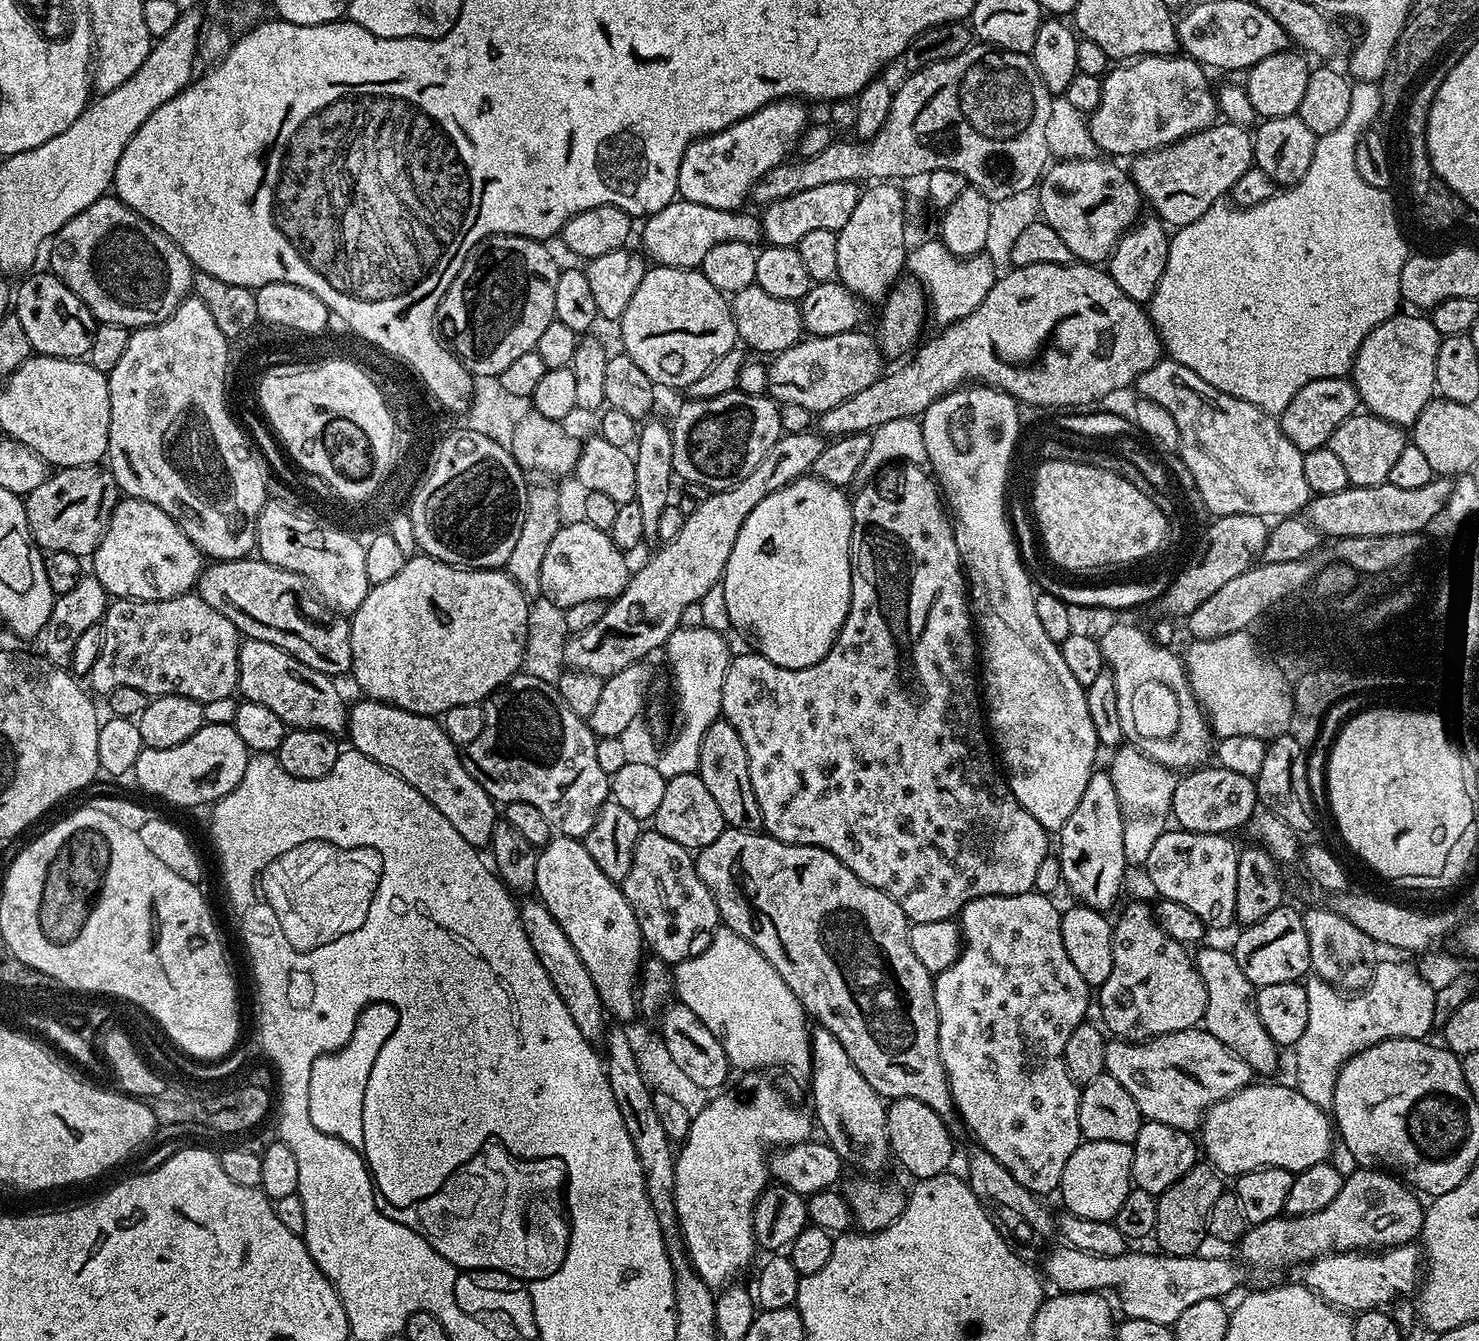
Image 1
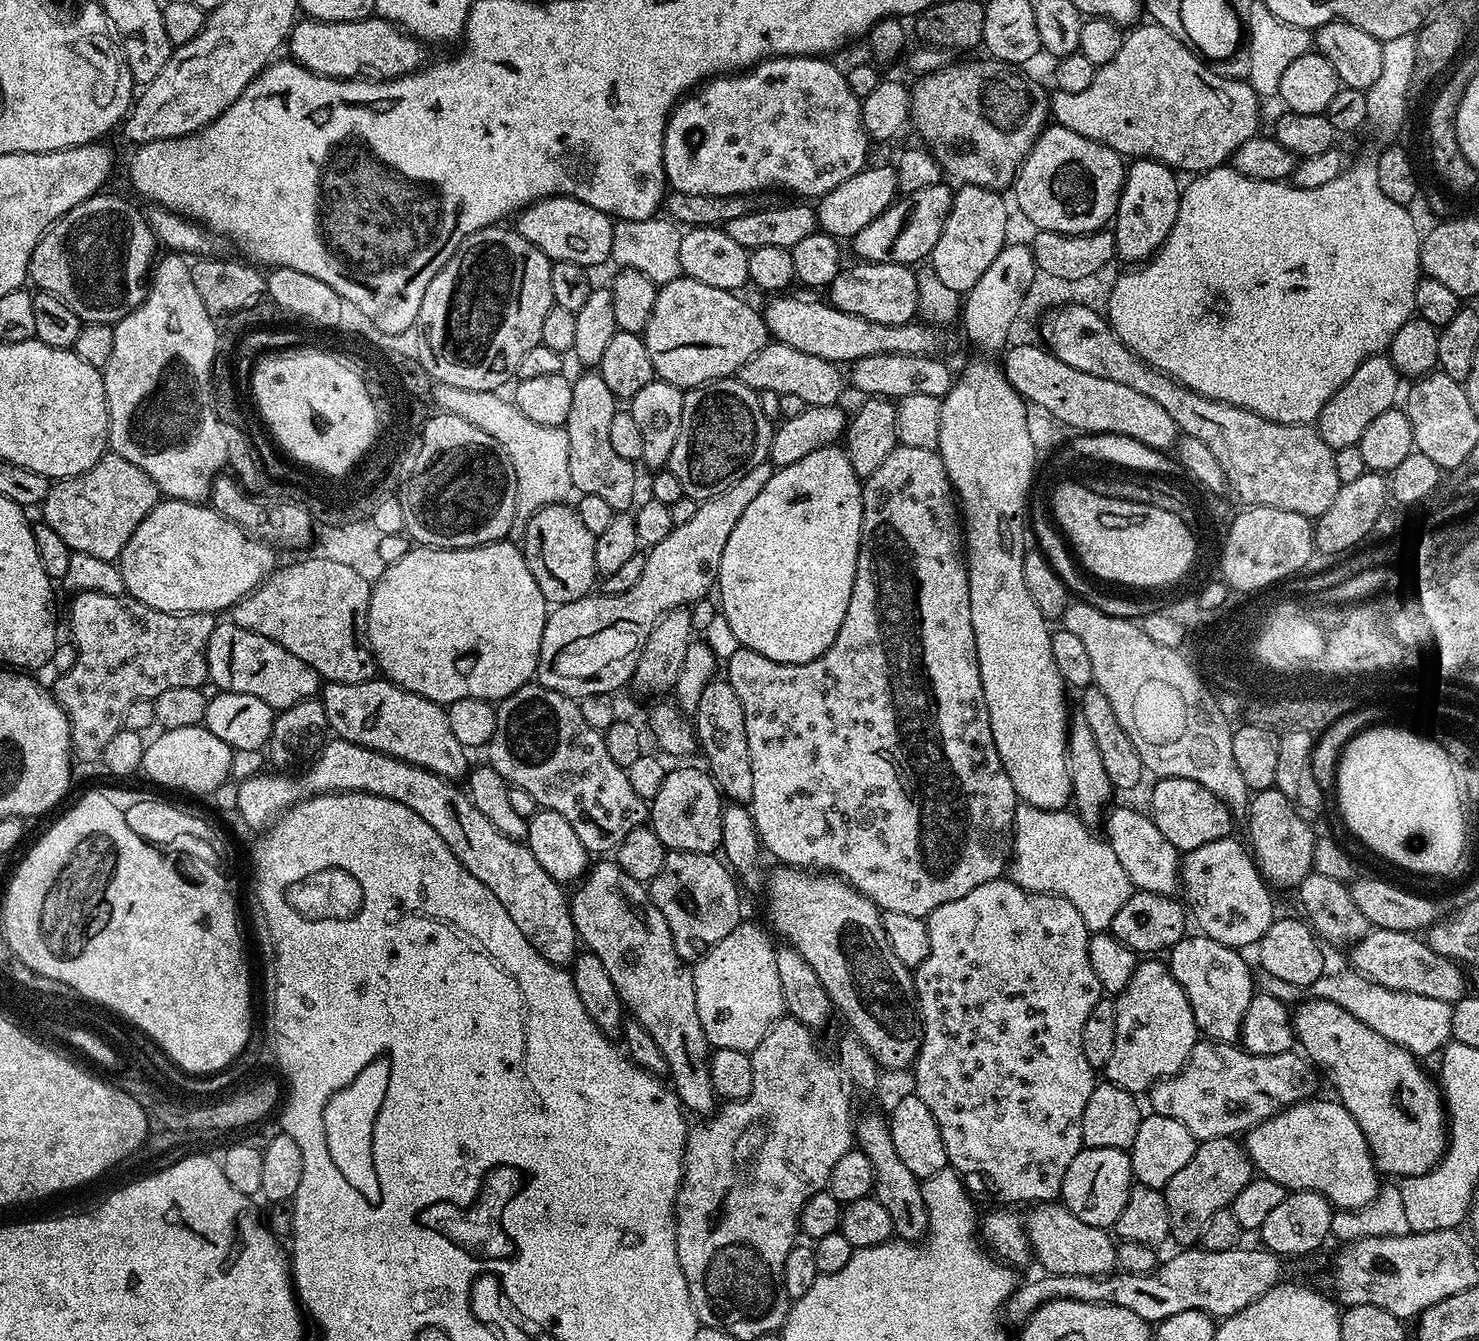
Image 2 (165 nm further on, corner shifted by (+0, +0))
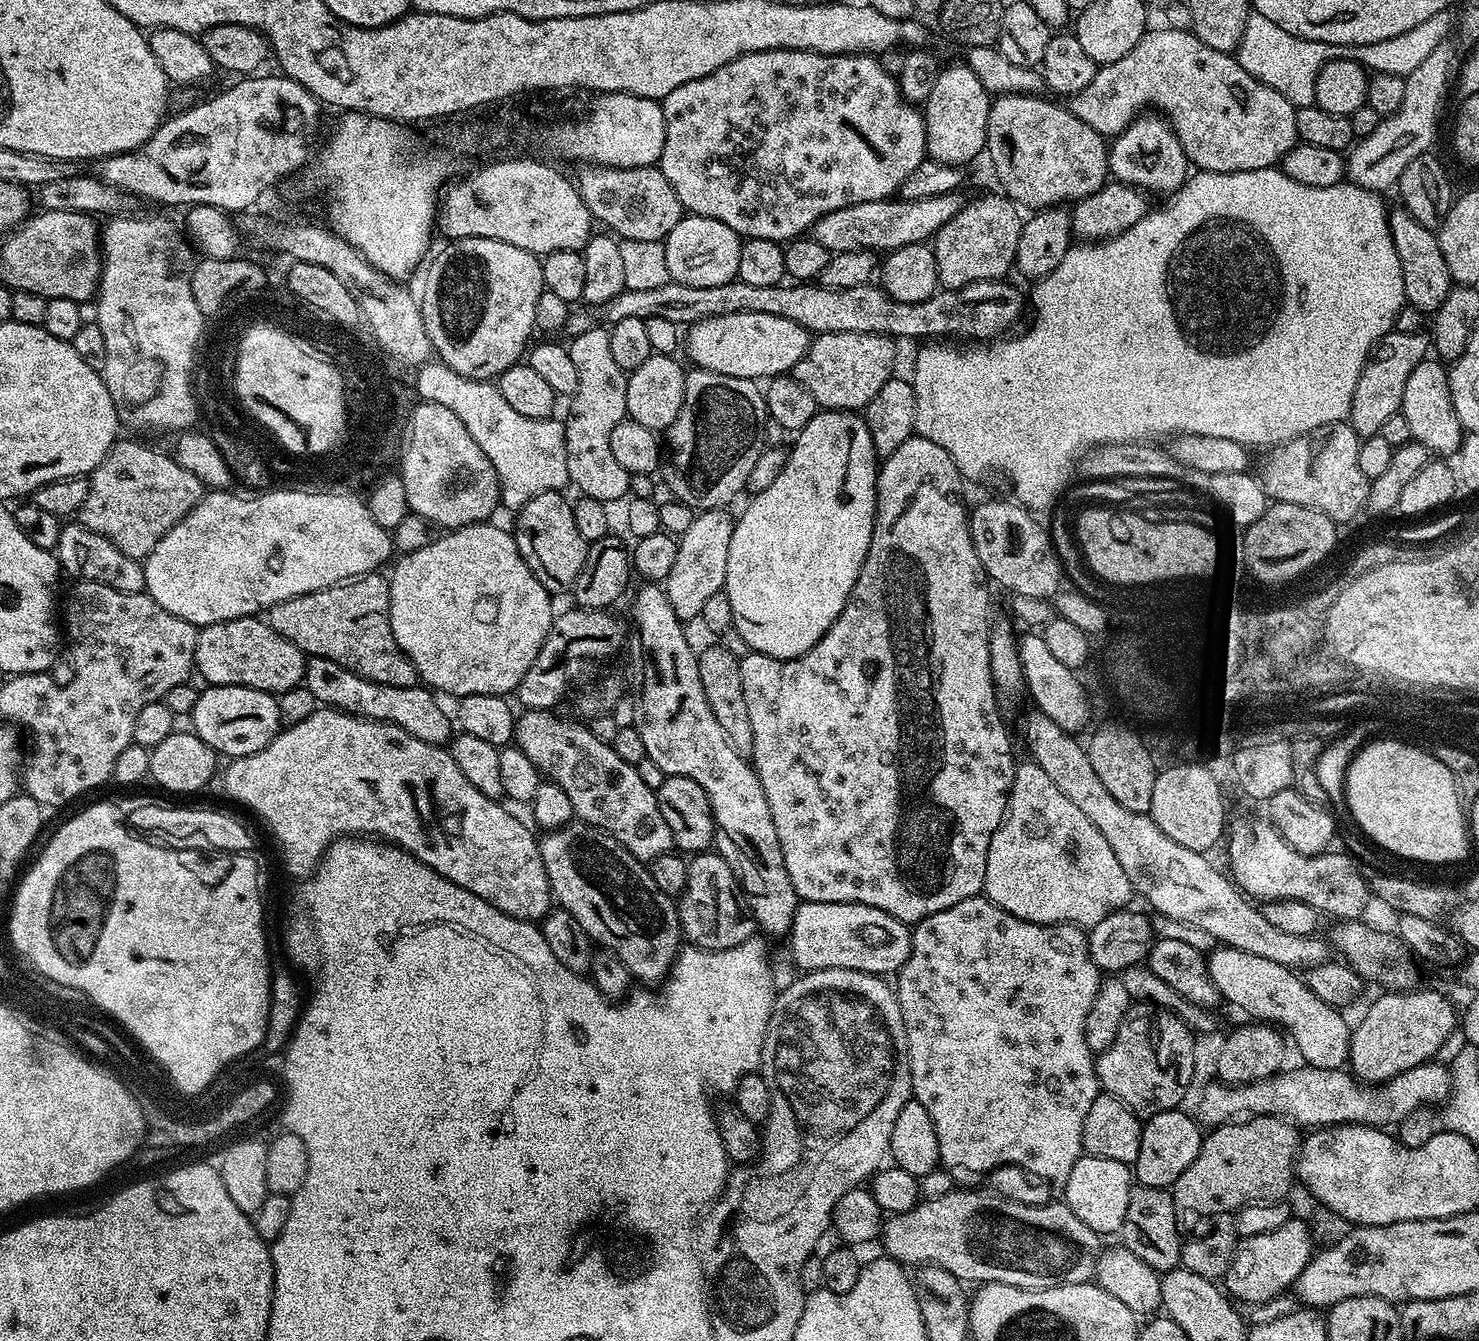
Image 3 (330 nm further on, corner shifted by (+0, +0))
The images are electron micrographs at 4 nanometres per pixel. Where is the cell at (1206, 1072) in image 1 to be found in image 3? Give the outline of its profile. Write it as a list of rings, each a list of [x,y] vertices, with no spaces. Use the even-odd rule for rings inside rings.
[[[1440,1062],[1420,1064],[1379,1086],[1357,1080],[1344,1068],[1299,1067],[1289,1067],[1264,1080],[1237,1085],[1227,1082],[1206,1085],[1200,1096],[1199,1123],[1219,1126],[1250,1120],[1253,1116],[1283,1116],[1297,1126],[1309,1124],[1307,1127],[1312,1130],[1337,1124],[1396,1126],[1414,1111],[1434,1104],[1443,1105],[1452,1093],[1452,1073]]]

